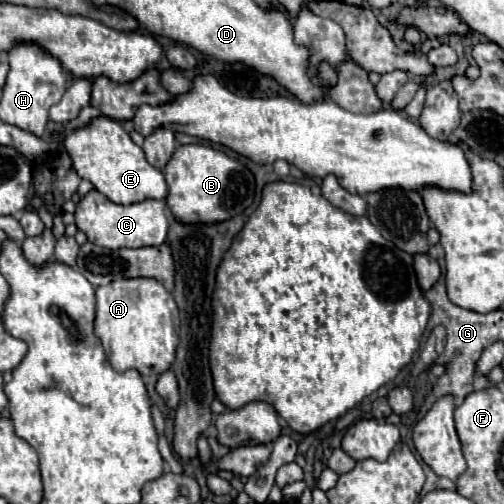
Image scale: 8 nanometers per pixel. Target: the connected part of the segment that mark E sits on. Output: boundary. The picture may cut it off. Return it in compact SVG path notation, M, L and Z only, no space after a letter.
M103 115L93 119L89 125L71 131L65 137L63 147L69 153L77 175L91 181L93 187L113 203L131 205L143 199L165 199L167 195L163 173L147 163L143 149L131 141L127 131L115 119Z

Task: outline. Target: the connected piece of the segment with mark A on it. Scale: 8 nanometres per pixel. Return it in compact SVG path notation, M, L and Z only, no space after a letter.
M121 279L103 287L95 289L96 315L95 335L101 339L103 349L109 357L109 363L115 371L147 371L153 375L165 373L171 363L175 361L175 349L179 343L175 321L173 321L173 307L171 307L171 293L165 291L161 283L155 283L155 279Z

